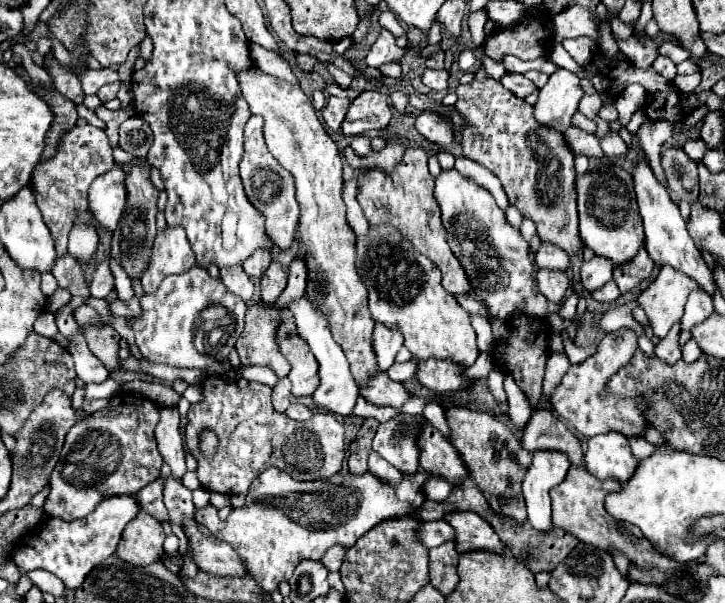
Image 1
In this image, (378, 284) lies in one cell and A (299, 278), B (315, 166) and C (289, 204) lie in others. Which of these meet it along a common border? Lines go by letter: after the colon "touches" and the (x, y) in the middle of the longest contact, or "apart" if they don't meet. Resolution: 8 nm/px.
A: apart
B: touches (363, 282)
C: apart

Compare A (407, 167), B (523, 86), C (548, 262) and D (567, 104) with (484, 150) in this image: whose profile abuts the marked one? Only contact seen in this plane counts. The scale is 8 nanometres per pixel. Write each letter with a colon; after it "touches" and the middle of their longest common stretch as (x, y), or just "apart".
A: apart
B: touches (510, 90)
C: touches (559, 248)
D: touches (545, 124)

